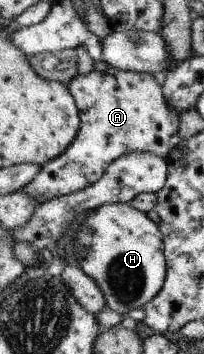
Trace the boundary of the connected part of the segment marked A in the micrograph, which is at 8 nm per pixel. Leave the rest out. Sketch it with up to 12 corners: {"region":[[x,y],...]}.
{"region":[[146,72],[69,84],[77,140],[24,190],[47,201],[98,183],[127,152],[168,159],[179,116]]}

